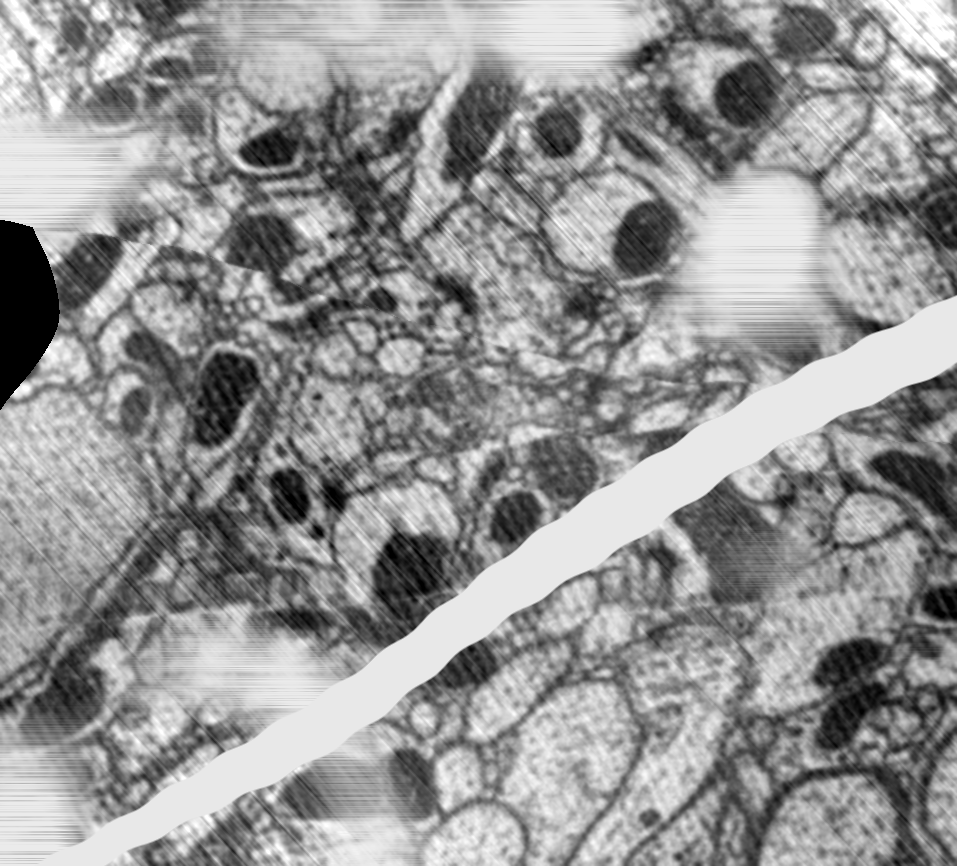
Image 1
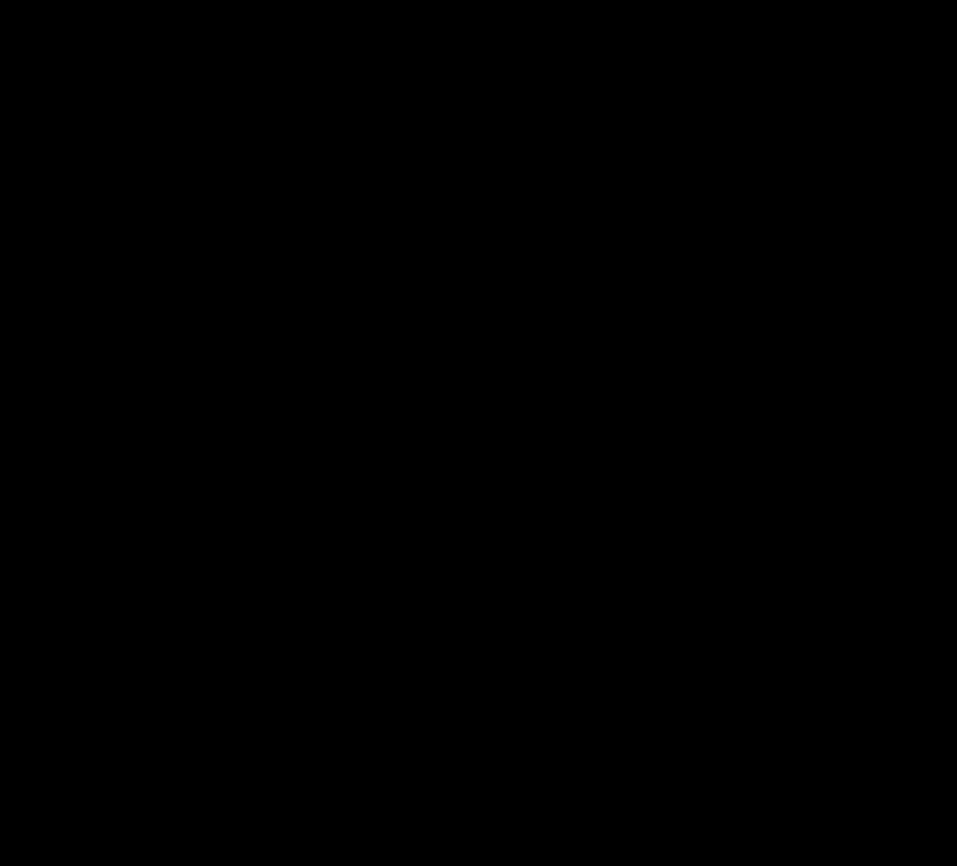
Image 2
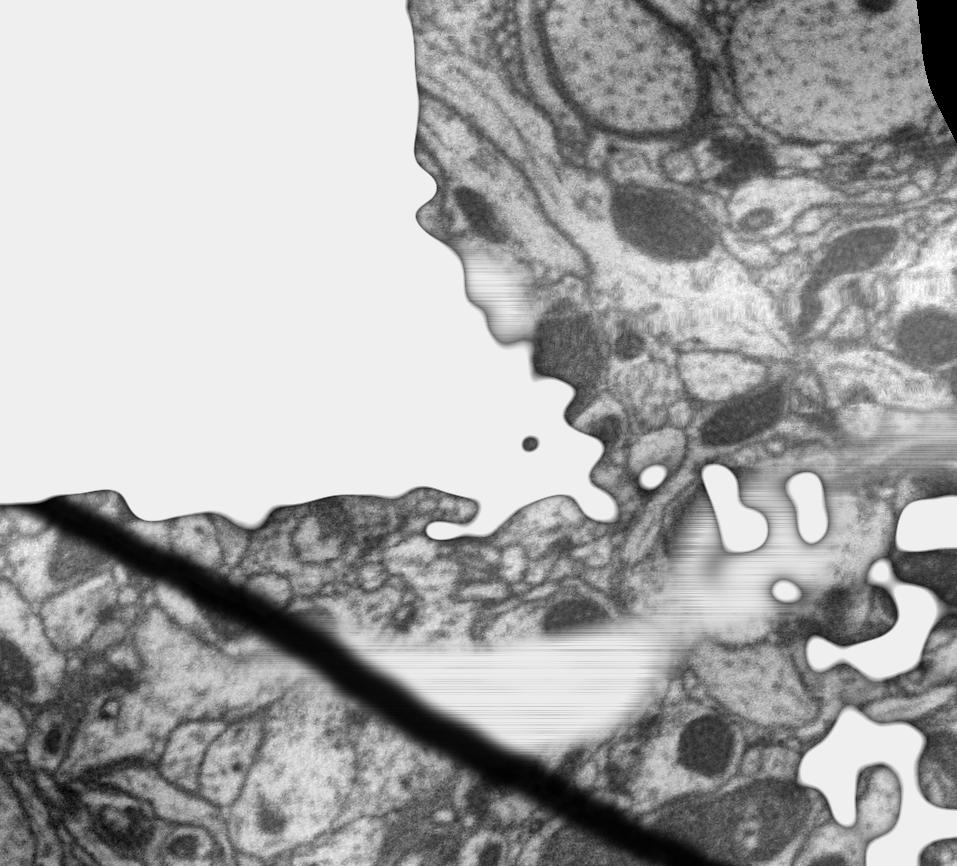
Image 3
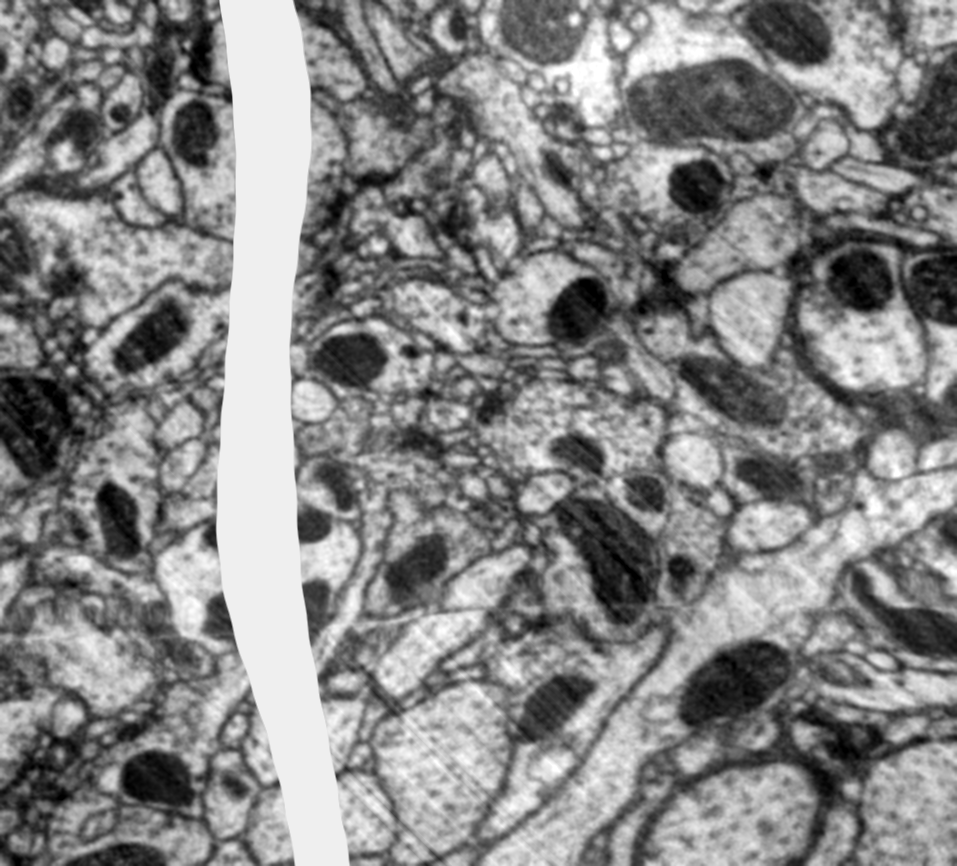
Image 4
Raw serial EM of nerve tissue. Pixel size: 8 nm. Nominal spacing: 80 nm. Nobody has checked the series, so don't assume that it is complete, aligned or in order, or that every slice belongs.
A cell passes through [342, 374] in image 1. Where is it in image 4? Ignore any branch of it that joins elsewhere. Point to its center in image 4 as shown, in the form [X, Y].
[185, 421]

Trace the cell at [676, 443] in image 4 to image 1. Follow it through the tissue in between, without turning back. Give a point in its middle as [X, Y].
[799, 445]

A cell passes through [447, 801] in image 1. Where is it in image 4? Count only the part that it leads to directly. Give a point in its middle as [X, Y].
[334, 729]

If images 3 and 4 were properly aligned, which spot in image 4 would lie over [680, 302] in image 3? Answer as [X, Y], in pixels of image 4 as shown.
[737, 601]

